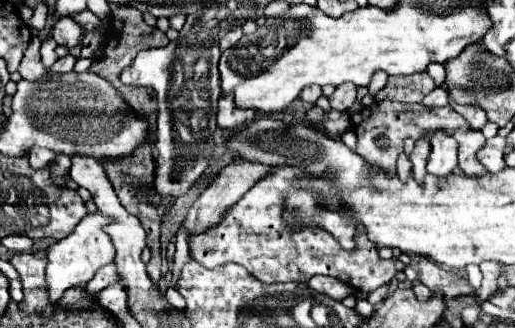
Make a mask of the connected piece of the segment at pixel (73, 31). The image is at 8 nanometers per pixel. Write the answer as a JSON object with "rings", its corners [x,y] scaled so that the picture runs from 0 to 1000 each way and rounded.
{"rings":[[[115,55],[111,73],[103,79],[103,116],[111,134],[126,140],[126,146],[142,146],[153,134],[153,110],[157,110],[157,79],[142,61],[142,55]]]}

